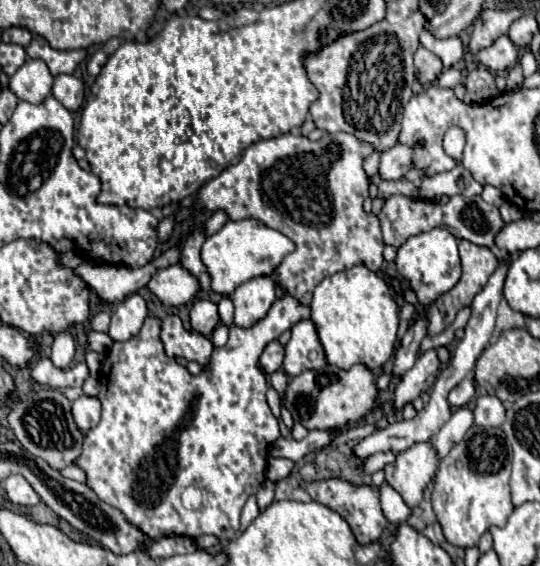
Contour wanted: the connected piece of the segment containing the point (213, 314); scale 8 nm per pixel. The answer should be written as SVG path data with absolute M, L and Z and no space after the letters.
M208 299L194 301L192 311L190 311L190 325L194 331L210 337L212 331L216 329L216 325L220 325L216 303L212 303Z

